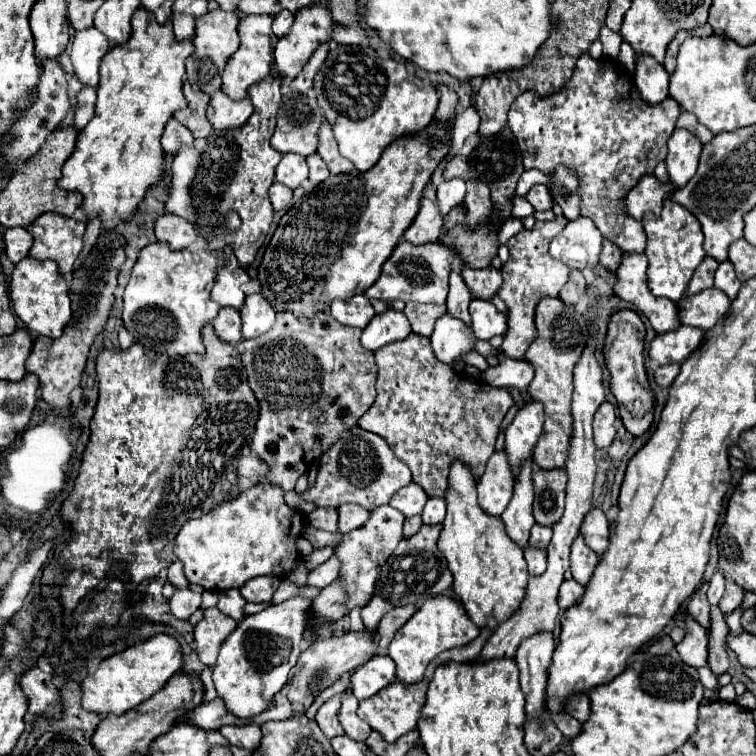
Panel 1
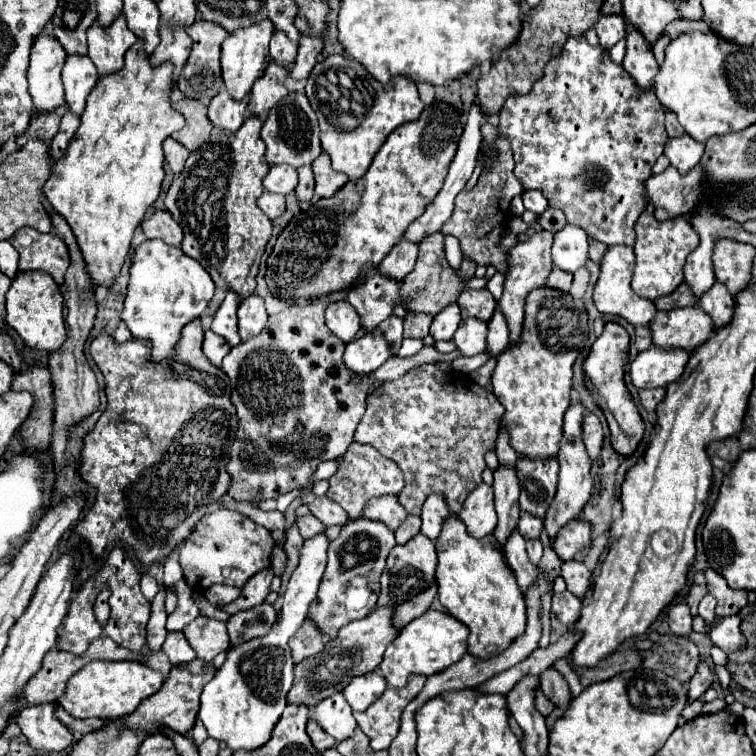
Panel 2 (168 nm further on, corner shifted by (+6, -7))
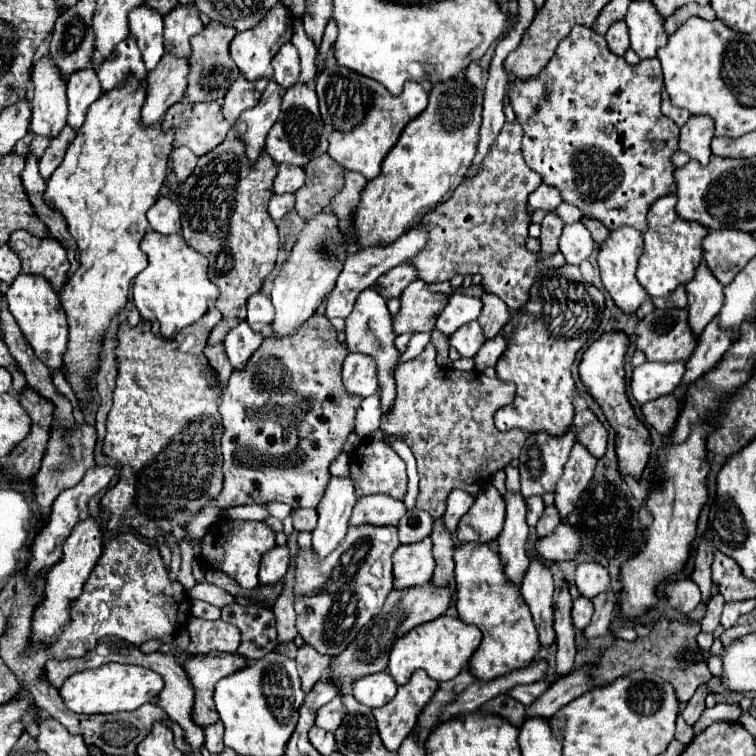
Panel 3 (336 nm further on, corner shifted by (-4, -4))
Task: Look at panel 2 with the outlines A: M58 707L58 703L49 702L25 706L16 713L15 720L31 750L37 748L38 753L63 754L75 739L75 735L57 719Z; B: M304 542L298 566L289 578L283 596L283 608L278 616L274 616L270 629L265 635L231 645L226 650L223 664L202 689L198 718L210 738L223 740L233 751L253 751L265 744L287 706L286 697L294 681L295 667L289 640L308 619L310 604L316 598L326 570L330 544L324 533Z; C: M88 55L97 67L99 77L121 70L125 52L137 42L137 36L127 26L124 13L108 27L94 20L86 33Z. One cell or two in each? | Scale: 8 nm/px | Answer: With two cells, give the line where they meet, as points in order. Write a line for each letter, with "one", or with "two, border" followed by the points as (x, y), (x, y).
A: one
B: one
C: one

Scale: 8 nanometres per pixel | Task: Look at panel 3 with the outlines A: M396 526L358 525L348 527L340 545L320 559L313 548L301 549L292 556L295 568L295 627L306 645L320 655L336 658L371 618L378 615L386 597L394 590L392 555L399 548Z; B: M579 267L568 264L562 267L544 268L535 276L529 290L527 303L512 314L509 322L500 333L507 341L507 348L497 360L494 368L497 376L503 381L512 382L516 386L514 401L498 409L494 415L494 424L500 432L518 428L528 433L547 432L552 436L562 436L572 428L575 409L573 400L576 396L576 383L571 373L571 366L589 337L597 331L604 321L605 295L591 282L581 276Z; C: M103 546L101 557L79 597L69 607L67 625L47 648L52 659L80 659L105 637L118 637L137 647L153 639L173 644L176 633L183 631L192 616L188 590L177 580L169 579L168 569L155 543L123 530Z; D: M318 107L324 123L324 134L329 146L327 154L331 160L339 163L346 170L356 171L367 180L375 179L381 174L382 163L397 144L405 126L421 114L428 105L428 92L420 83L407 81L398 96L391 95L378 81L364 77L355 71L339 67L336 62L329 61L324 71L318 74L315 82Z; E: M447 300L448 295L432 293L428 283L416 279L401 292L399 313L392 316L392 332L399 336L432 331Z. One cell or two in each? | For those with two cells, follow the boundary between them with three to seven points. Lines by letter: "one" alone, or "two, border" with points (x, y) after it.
A: one
B: one
C: one
D: one
E: one

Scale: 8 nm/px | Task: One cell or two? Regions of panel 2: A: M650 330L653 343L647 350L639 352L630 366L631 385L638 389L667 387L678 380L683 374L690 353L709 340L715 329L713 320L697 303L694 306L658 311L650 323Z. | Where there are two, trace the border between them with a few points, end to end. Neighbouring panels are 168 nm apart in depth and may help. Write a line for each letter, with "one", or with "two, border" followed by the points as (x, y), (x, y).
A: two, border (652, 344), (663, 349), (681, 349), (689, 353)

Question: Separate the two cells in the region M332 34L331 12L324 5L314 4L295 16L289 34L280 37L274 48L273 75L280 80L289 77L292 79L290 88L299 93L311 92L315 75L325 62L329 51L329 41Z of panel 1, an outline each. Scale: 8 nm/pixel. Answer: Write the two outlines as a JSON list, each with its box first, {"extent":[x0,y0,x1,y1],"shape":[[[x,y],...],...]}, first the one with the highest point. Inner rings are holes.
[{"extent":[273,4,331,80],"shape":[[[314,4],[312,8],[306,8],[298,12],[289,34],[278,38],[277,44],[275,44],[273,75],[280,77],[280,80],[285,79],[285,77],[295,79],[303,69],[303,66],[307,64],[313,52],[323,43],[331,40],[331,34],[331,12],[328,12],[324,5]]]},{"extent":[290,43,329,93],"shape":[[[323,43],[318,47],[315,52],[307,61],[307,64],[303,66],[303,69],[300,71],[295,79],[292,79],[290,83],[290,88],[292,91],[299,93],[311,92],[313,86],[313,80],[315,75],[319,72],[319,68],[325,62],[329,51],[329,43]]]}]

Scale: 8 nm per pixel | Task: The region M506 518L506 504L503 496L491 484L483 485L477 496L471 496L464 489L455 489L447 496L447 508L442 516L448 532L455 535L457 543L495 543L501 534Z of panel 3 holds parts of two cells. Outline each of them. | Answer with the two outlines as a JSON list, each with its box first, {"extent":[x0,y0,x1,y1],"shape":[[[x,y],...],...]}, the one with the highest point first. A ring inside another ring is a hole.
[{"extent":[456,484,506,543],"shape":[[[491,484],[483,485],[475,504],[461,517],[456,527],[457,543],[495,543],[506,518],[503,496]]]},{"extent":[442,489,476,534],"shape":[[[455,489],[447,496],[447,508],[442,516],[448,532],[456,534],[459,520],[465,515],[471,506],[475,504],[476,496],[471,496],[464,489]]]}]

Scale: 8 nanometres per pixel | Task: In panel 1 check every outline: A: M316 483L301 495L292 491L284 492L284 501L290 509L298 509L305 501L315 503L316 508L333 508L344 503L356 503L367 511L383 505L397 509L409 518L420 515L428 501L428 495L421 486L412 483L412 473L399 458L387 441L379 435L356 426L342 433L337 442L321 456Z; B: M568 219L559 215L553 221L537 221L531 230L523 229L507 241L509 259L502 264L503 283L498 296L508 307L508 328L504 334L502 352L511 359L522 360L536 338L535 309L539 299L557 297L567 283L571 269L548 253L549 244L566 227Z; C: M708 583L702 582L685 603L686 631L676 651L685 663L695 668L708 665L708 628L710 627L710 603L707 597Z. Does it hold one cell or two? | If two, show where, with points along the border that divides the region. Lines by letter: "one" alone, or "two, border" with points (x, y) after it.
A: two, border (411, 482), (403, 486), (388, 501), (388, 504)
B: one
C: two, border (686, 613), (689, 613), (707, 629)

